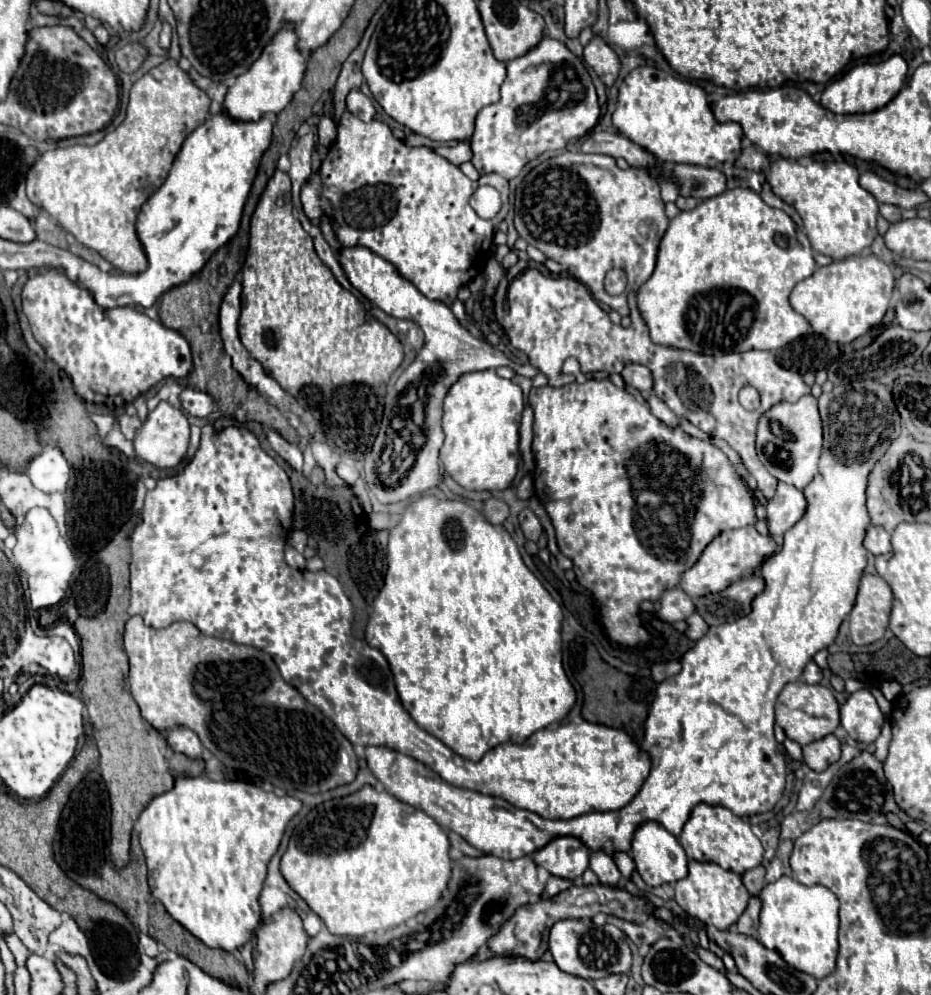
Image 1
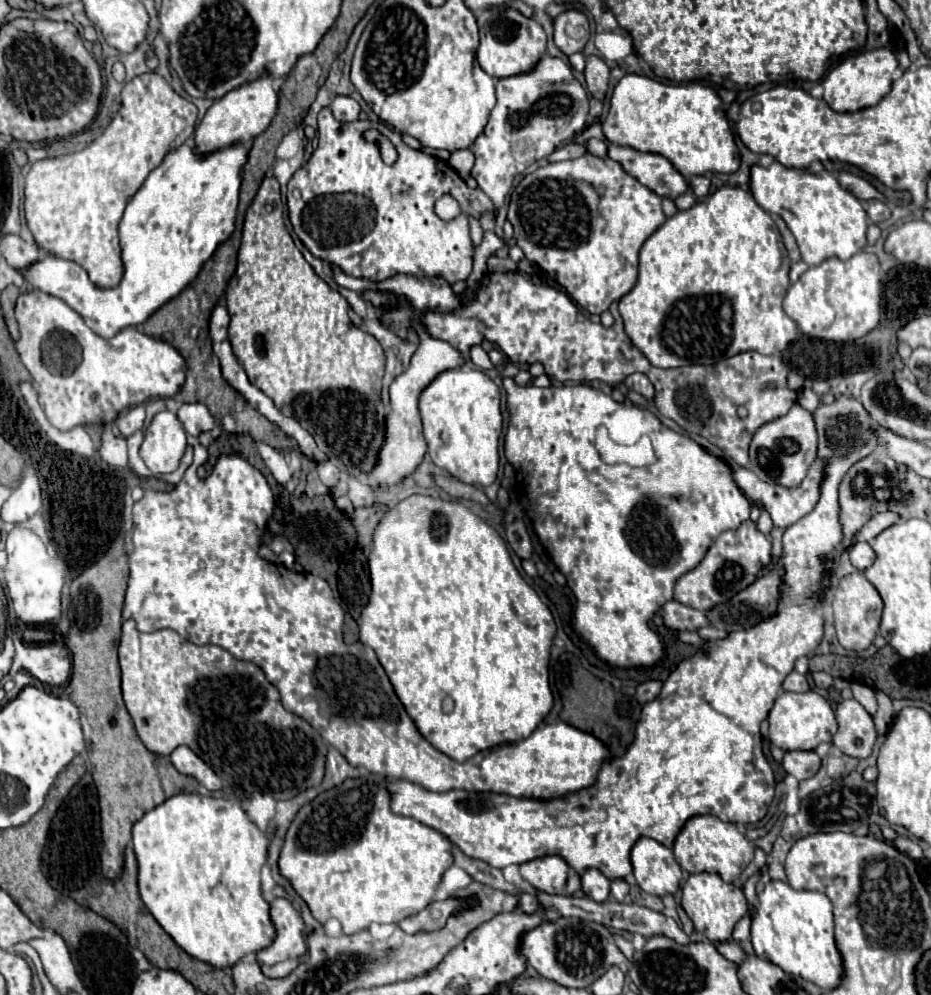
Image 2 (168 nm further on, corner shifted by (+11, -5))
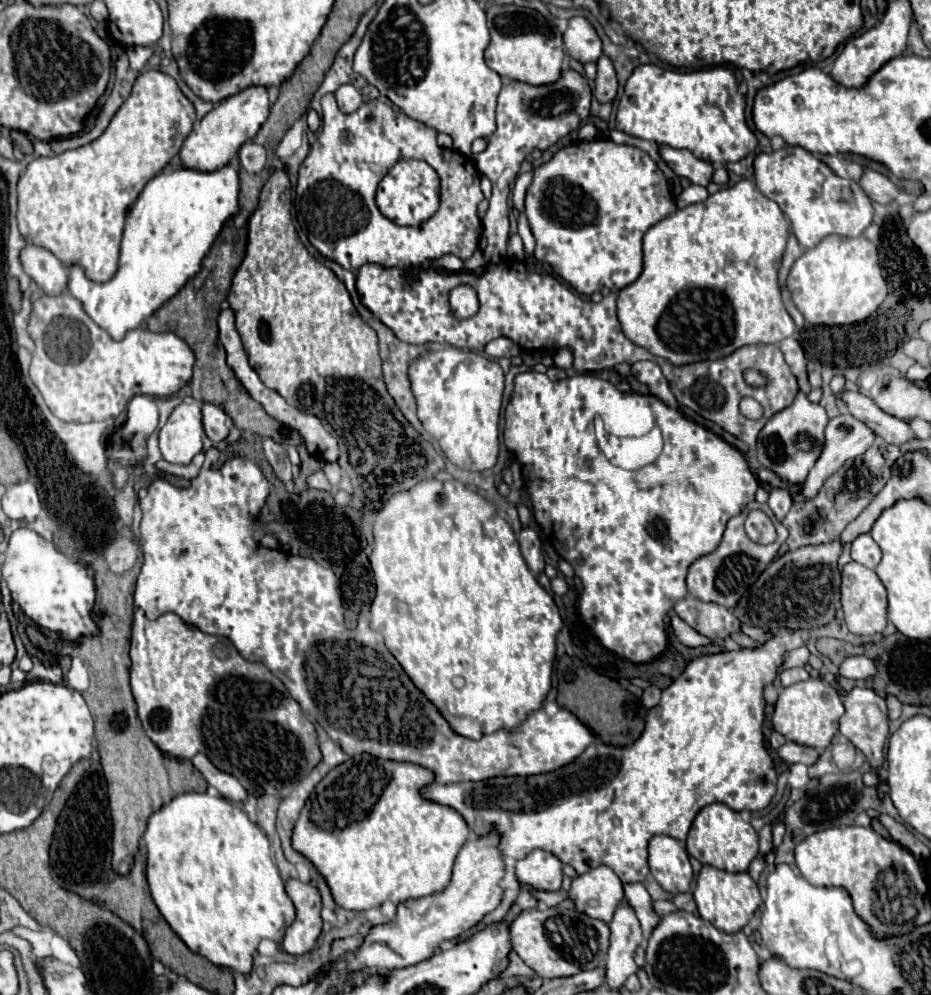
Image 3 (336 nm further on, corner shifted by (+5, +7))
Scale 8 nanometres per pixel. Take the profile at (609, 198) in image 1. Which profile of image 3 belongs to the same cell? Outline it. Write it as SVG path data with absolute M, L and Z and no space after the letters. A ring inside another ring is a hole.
M608 138L594 142L574 142L558 150L550 162L534 170L534 180L526 192L526 216L536 238L534 258L548 262L578 294L600 292L602 286L618 292L632 284L642 272L642 236L662 218L676 212L676 202L664 172L640 148L616 144Z

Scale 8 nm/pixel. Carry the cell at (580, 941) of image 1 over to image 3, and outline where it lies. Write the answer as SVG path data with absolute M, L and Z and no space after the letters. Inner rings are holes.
M568 902L546 910L522 910L508 924L512 950L540 976L540 978L560 978L572 976L582 970L592 970L604 966L608 952L608 924L594 920L576 908L570 908Z

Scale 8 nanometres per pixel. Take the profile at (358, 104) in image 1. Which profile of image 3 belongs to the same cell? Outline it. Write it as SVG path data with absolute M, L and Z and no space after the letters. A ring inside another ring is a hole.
M344 84L342 88L338 88L334 92L336 100L338 100L338 108L344 112L344 114L350 114L350 112L356 112L362 104L362 94L360 90L356 90L352 84Z

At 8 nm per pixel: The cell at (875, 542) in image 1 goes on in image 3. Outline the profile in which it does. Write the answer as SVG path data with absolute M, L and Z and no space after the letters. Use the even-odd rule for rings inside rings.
M862 534L852 542L850 556L852 556L854 562L858 562L866 568L876 568L880 558L882 558L882 552L880 552L880 546L872 540L870 534Z

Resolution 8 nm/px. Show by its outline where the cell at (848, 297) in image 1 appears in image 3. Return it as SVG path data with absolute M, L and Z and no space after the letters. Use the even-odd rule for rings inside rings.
M826 236L816 248L806 250L790 268L786 288L794 306L814 326L844 326L862 322L872 316L888 294L886 280L882 278L878 250L864 238Z

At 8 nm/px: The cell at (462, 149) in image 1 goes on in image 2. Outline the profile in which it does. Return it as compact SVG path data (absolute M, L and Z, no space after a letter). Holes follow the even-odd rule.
M464 148L464 150L456 150L456 152L452 152L450 154L450 166L464 178L464 176L468 176L470 174L470 170L472 170L472 164L474 164L474 154L468 150L468 148Z

